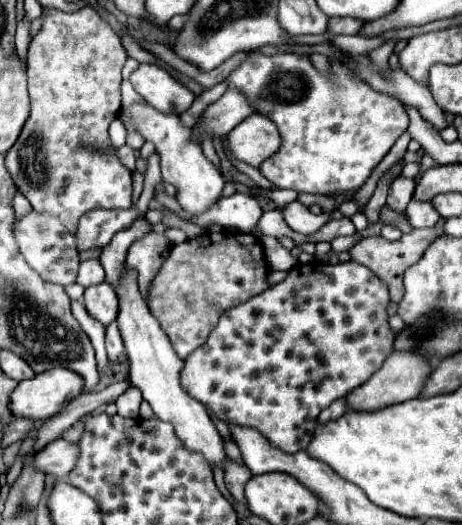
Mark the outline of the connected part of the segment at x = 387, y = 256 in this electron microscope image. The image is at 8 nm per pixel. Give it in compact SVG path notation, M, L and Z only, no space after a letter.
M439 219L439 223L431 229L417 229L417 231L411 231L409 235L403 235L399 241L385 241L383 237L367 237L367 239L361 239L349 253L353 257L353 261L369 267L373 273L377 273L377 277L381 277L387 287L389 287L389 293L391 293L391 301L393 303L399 303L403 299L403 273L409 265L413 265L417 259L423 257L425 249L437 239L443 235L443 225L445 225L445 219Z

